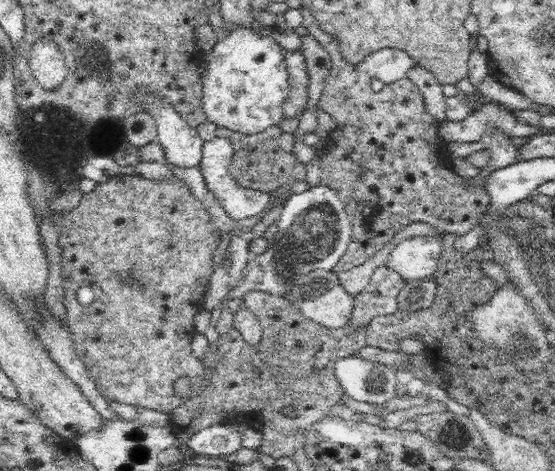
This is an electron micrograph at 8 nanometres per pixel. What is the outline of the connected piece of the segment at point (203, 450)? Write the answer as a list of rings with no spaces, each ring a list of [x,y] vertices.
[[[223,422],[194,432],[187,445],[197,454],[228,455],[242,447],[241,436],[233,425]]]

